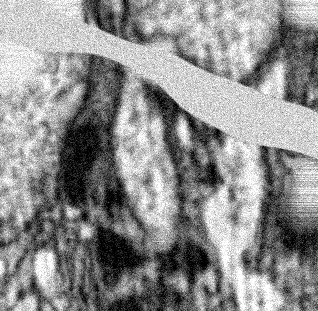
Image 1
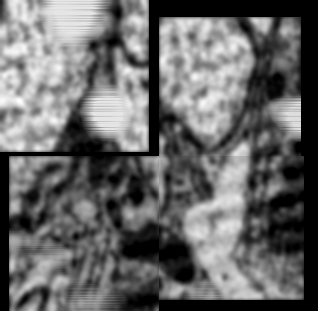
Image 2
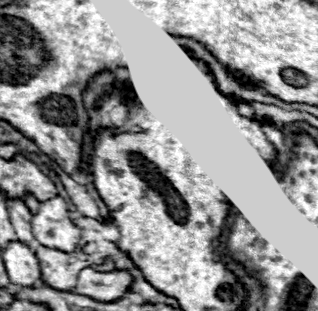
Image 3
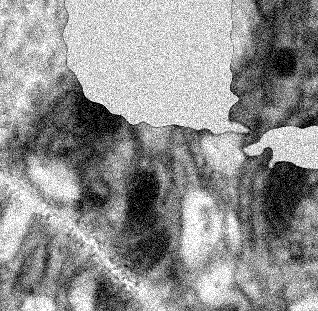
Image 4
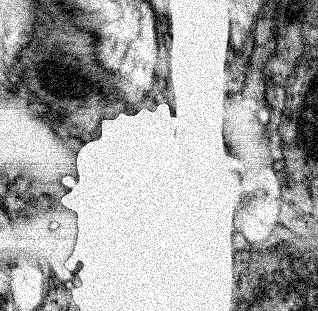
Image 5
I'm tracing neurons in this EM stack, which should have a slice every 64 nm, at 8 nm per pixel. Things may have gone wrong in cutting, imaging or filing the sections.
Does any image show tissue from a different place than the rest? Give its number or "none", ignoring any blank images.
3

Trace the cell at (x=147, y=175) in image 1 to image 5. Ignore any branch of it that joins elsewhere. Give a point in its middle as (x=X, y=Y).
(x=134, y=30)

